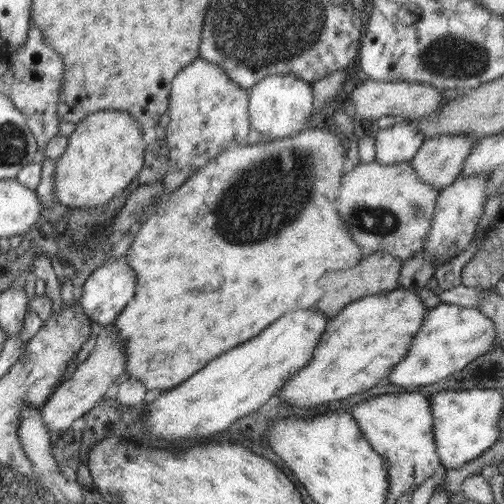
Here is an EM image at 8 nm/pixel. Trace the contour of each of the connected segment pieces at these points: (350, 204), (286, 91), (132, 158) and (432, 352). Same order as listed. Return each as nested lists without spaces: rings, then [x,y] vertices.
[[[374,161],[368,164],[359,163],[356,167],[349,165],[346,168],[335,205],[346,230],[362,249],[363,257],[368,257],[371,253],[383,252],[404,262],[414,258],[425,247],[433,223],[438,195],[438,189],[418,178],[410,162],[387,165]]]
[[[268,75],[249,90],[250,126],[268,139],[297,135],[308,128],[313,114],[311,83],[292,75]]]
[[[124,110],[99,111],[76,123],[64,154],[55,161],[56,202],[67,207],[96,208],[110,202],[138,176],[146,141],[134,118]]]
[[[440,302],[426,313],[422,328],[414,335],[405,359],[399,362],[384,384],[424,386],[436,384],[442,378],[468,366],[472,360],[497,346],[496,327],[480,309]]]

